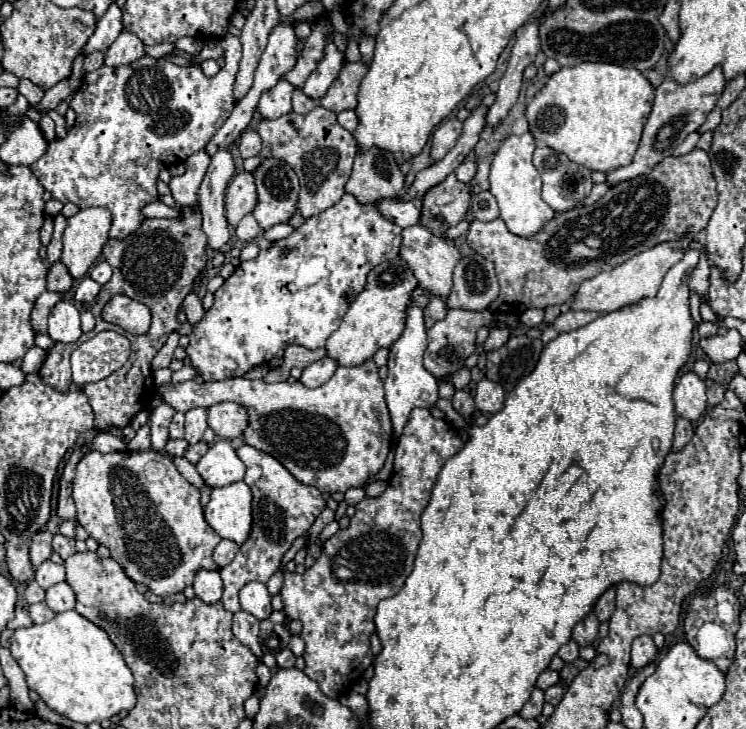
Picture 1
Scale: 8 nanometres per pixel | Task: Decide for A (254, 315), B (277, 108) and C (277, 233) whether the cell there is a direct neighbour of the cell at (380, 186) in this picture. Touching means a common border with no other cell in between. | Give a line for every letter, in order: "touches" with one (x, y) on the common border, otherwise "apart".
A: touches (357, 199)
B: apart
C: apart

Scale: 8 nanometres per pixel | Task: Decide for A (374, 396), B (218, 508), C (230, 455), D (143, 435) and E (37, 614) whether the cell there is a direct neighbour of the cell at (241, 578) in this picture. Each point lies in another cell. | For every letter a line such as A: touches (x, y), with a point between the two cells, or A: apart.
A: touches (283, 466)
B: touches (251, 510)
C: touches (242, 461)
D: apart
E: apart

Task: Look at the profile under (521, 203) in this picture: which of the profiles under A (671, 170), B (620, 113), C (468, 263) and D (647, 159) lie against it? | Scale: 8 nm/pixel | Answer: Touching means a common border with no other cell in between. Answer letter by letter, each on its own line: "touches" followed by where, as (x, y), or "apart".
A: touches (518, 234)
B: touches (533, 136)
C: apart
D: apart

